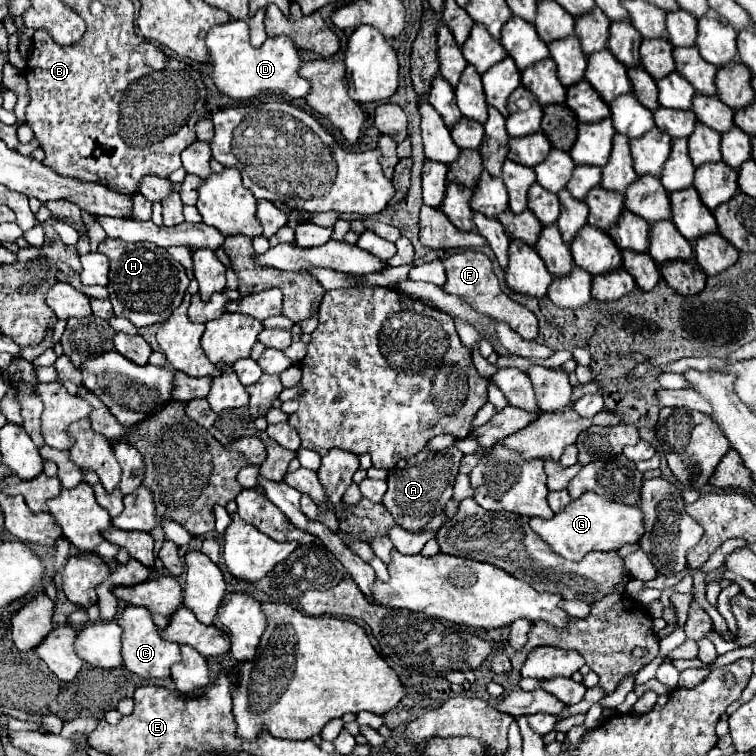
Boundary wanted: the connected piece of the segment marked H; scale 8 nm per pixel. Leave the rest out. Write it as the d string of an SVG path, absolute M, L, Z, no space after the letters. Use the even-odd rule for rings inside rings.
M106 238L98 252L108 256L110 260L110 302L114 306L114 314L128 318L136 328L148 324L162 324L170 318L174 308L180 306L186 288L188 276L182 264L178 264L164 248L154 244L128 244L122 240Z

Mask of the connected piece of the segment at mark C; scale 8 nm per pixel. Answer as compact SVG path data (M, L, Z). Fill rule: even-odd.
M126 606L122 616L116 620L122 632L122 660L124 666L142 678L166 678L170 676L170 666L180 660L180 646L160 638L160 630L152 622L152 616L142 606Z

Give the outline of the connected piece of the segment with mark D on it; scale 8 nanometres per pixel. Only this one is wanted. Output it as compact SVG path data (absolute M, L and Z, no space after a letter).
M230 20L208 32L206 46L210 64L214 66L212 80L216 88L230 98L248 100L266 90L286 94L290 98L304 98L310 92L310 82L298 74L302 60L290 38L268 38L260 48L254 48L248 40L248 24L244 20Z

